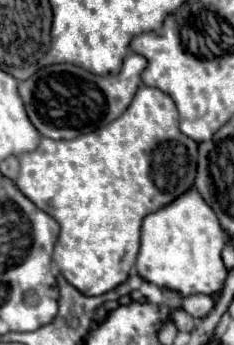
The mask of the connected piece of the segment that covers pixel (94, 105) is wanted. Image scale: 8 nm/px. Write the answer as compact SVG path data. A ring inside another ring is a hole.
M129 53L123 59L123 67L115 75L93 75L75 65L49 65L19 83L19 95L25 103L25 111L33 127L51 139L75 139L83 133L91 133L117 119L131 103L139 83L141 71L147 59Z

